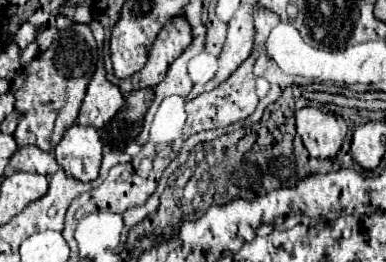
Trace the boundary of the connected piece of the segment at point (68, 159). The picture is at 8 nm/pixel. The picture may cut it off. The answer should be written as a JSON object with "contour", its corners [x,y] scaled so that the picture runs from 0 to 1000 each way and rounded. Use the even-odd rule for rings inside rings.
{"contour":[[[187,477],[140,569],[150,630],[176,676],[202,691],[244,691],[264,615],[264,538],[244,485]]]}

